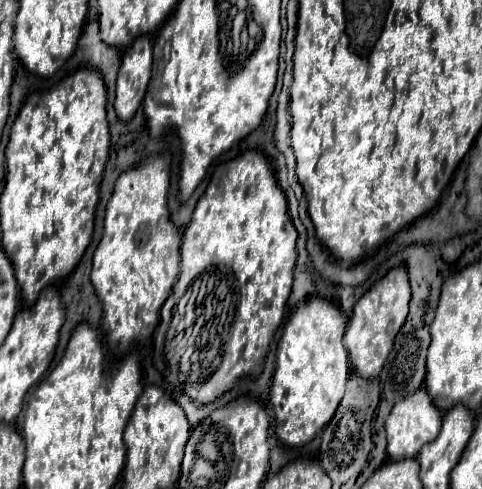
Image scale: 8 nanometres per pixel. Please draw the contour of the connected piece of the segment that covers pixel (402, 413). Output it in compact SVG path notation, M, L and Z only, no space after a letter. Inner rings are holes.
M420 387L420 391L414 391L412 395L408 395L408 399L402 399L400 403L396 403L396 407L392 407L392 411L386 419L384 429L386 429L386 437L388 437L388 457L392 461L416 457L424 443L438 437L440 427L442 427L442 413L436 411L426 389Z

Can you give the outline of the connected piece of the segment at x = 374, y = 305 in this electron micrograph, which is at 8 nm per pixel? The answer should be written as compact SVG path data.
M406 267L390 269L380 281L376 281L370 287L370 291L366 291L358 299L344 333L344 347L350 355L354 373L366 379L376 377L380 373L388 353L392 351L392 341L408 315L408 301L410 301L410 277Z

